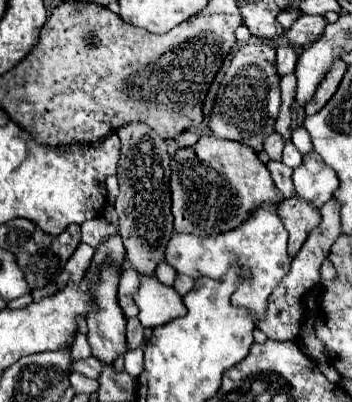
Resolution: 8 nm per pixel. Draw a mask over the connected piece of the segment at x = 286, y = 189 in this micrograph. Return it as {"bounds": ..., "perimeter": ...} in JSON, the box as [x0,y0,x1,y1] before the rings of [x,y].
{"bounds":[267,160,295,200],"perimeter":[[[273,160],[267,164],[267,168],[271,172],[271,178],[273,178],[277,190],[283,194],[283,200],[293,198],[295,196],[295,188],[293,188],[293,180],[291,180],[293,170],[289,166],[285,166],[281,162],[273,162]]]}

